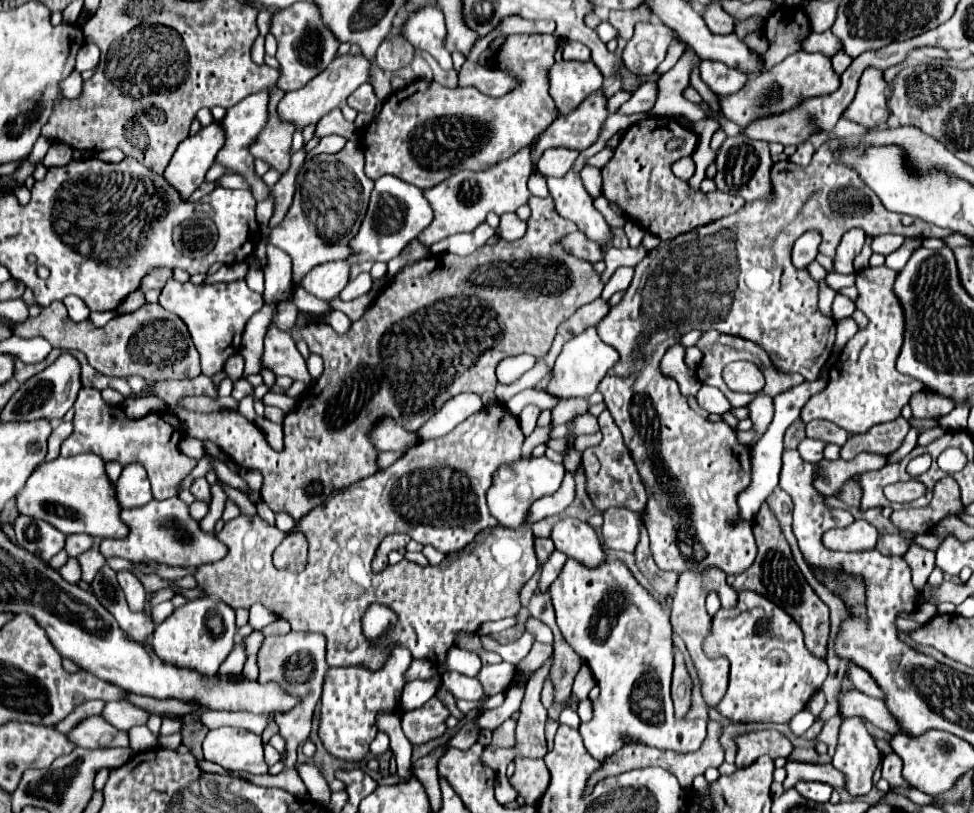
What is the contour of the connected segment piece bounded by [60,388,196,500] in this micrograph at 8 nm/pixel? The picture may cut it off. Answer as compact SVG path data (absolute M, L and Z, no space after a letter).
M80 388L76 404L74 404L74 434L62 444L60 454L72 456L82 452L92 452L108 462L126 464L142 464L148 472L148 480L152 484L154 500L166 500L178 496L180 482L192 472L196 460L184 456L178 450L178 442L182 438L180 420L172 412L154 412L146 418L132 420L124 414L120 406L112 406L102 400L100 390L96 388Z

